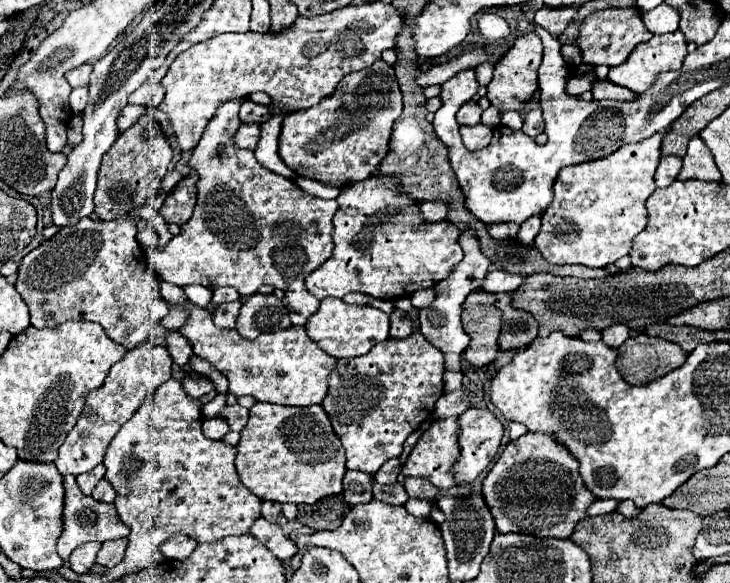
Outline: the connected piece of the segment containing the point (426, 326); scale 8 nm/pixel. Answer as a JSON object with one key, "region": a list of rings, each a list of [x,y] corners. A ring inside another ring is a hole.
{"region":[[[462,238],[460,240],[462,250],[464,250],[464,260],[458,264],[458,268],[444,280],[438,282],[436,288],[436,300],[432,306],[422,308],[420,316],[422,316],[422,334],[426,336],[426,340],[430,340],[432,346],[440,348],[444,352],[444,360],[446,360],[446,370],[444,370],[444,390],[456,390],[462,386],[462,370],[460,370],[460,358],[462,352],[468,348],[470,338],[462,328],[462,302],[466,300],[466,296],[478,288],[482,288],[482,282],[490,270],[490,260],[482,254],[480,246],[476,246],[476,238]]]}

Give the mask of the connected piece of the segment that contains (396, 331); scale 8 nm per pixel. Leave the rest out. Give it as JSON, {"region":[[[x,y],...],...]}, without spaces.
{"region":[[[394,308],[390,314],[390,336],[392,338],[406,338],[412,334],[412,318],[404,312]]]}

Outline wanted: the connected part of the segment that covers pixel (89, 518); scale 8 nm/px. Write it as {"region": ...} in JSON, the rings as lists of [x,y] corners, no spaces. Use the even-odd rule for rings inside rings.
{"region":[[[74,476],[64,478],[64,488],[66,488],[66,496],[64,496],[64,530],[62,530],[62,536],[56,544],[58,556],[64,562],[68,560],[72,550],[82,546],[84,542],[90,542],[90,540],[106,542],[106,540],[114,540],[114,538],[122,538],[122,536],[130,534],[128,526],[120,520],[120,516],[116,512],[116,506],[106,504],[106,502],[96,502],[92,496],[82,494],[82,490],[76,486]]]}

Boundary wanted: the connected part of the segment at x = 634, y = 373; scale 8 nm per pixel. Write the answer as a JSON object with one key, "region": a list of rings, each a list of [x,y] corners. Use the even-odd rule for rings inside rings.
{"region":[[[648,334],[630,336],[620,348],[616,370],[628,384],[644,386],[686,362],[686,352],[674,342]]]}

